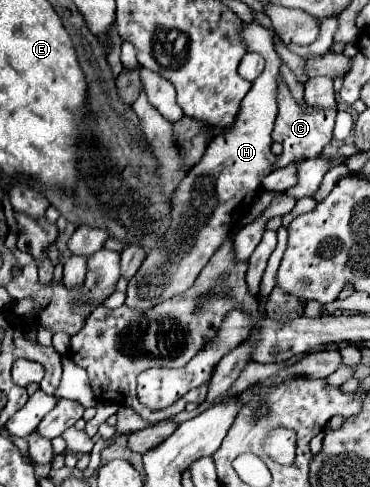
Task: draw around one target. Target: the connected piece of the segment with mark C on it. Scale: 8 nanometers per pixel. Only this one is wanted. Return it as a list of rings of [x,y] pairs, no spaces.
[[[279,78],[279,114],[275,120],[275,130],[273,130],[273,140],[283,144],[283,154],[279,156],[275,168],[283,168],[293,160],[299,158],[315,158],[321,154],[323,146],[331,142],[331,130],[335,124],[337,110],[335,108],[321,108],[321,106],[309,106],[309,104],[299,104],[293,98],[290,90],[285,86],[283,78]]]

